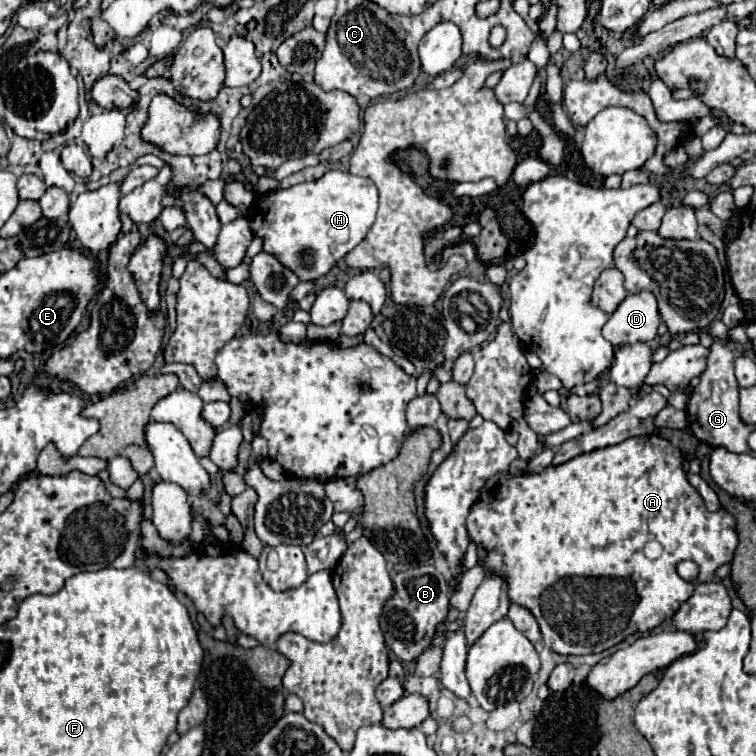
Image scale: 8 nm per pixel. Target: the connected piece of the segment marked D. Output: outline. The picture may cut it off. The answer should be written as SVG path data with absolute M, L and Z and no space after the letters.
M652 292L630 294L604 324L602 336L612 346L650 342L656 336L660 322L662 318Z

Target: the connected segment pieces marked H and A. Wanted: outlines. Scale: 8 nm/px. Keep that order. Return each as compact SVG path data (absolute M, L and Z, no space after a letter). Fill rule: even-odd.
M330 170L320 180L260 194L248 212L252 230L264 240L264 252L280 258L298 278L316 280L324 276L340 258L360 244L374 224L378 210L378 190L370 178L344 170Z
M658 434L628 438L620 444L580 454L580 456L564 462L564 464L548 466L548 468L544 468L542 472L536 472L536 474L526 472L526 474L514 476L510 472L498 472L492 478L488 478L488 482L482 486L482 490L478 494L478 500L470 506L470 512L468 512L468 518L466 518L466 528L468 528L470 540L476 546L486 550L486 558L484 558L486 570L506 580L510 604L518 604L522 608L528 608L534 614L534 618L540 626L544 644L548 648L552 648L556 654L564 654L564 656L602 652L602 650L608 650L608 648L620 644L626 636L630 636L634 632L648 632L648 630L656 628L664 618L670 618L678 610L678 606L694 594L694 584L686 582L678 576L678 572L676 572L678 562L694 560L700 566L700 574L698 574L696 580L698 582L712 582L716 568L726 564L726 562L732 562L732 554L734 554L734 548L738 544L734 518L726 510L716 510L716 512L706 510L702 496L690 486L690 482L688 482L688 478L682 470L680 450ZM650 540L656 540L664 546L664 554L656 560L648 560L642 552L644 544L650 542Z

